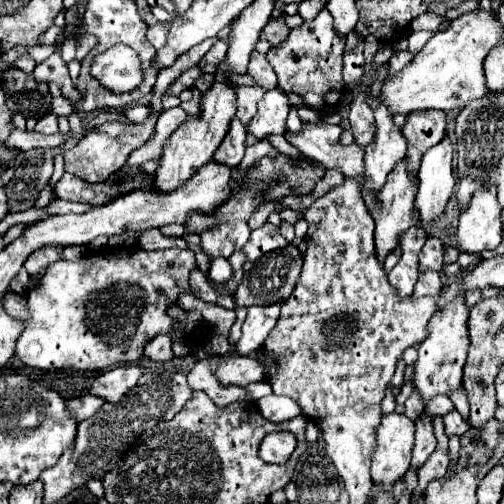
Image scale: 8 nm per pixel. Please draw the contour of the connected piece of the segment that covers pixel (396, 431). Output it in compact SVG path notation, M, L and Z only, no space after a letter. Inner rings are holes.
M386 414L382 416L382 422L378 426L378 446L372 454L372 480L380 488L394 488L394 484L408 472L410 468L410 458L412 458L412 448L414 448L414 422L406 414Z

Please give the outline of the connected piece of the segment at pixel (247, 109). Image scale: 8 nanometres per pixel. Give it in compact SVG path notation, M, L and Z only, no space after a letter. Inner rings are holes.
M238 86L236 88L236 94L238 94L238 112L236 112L236 118L242 120L244 126L254 118L256 110L258 110L256 106L262 100L264 92L266 90L260 88L260 86Z

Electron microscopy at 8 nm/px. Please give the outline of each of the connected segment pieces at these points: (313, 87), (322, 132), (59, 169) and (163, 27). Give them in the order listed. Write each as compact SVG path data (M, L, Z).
M324 8L314 20L292 28L282 44L272 46L266 60L272 64L282 90L302 96L304 104L316 112L332 112L346 88L342 80L342 52L344 42L334 32L332 16Z
M322 120L322 122L304 122L300 132L284 132L284 138L292 146L296 146L304 156L314 158L324 168L338 168L338 170L344 172L344 176L348 176L348 178L352 176L360 184L364 184L364 174L362 174L364 172L364 150L356 142L352 142L348 146L342 146L340 140L338 140L340 134L342 134L342 130L338 126L332 126L332 124Z
M63 151L54 159L54 171L49 182L49 185L51 186L53 191L52 194L53 199L51 200L51 202L53 202L57 198L54 188L56 183L61 179L64 173L65 173L65 169L64 169L64 151Z
M170 22L166 24L156 24L148 28L148 36L150 36L150 44L154 48L162 48L162 44L166 44L166 34L170 30Z

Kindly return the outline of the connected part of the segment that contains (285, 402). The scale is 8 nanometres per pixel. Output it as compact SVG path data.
M272 394L272 396L266 396L266 398L258 400L256 404L258 404L258 410L262 412L262 416L266 420L270 420L270 422L276 422L276 424L292 420L294 416L302 414L302 408L294 400L290 400L286 396Z

